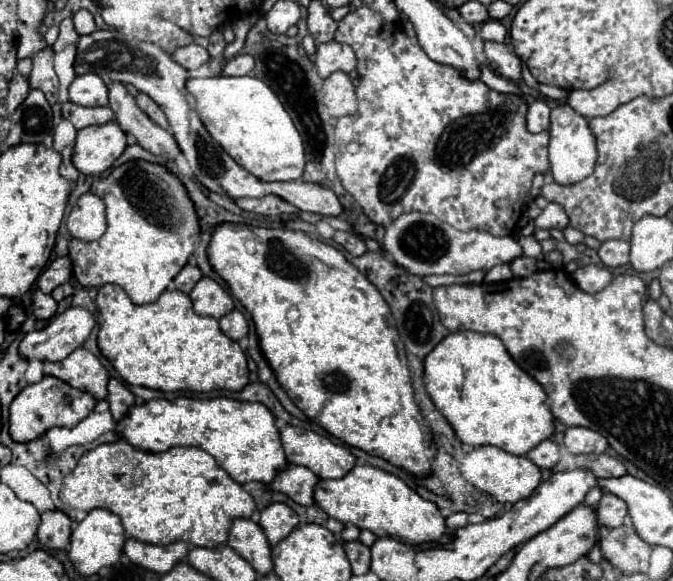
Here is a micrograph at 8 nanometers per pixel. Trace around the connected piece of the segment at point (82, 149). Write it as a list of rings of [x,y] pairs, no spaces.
[[[115,121],[77,131],[73,165],[83,175],[101,175],[125,151],[125,133]]]

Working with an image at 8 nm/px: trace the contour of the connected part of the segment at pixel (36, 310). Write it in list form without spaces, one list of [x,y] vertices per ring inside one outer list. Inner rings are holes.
[[[35,291],[33,293],[33,315],[37,319],[47,319],[47,317],[53,317],[57,311],[57,303],[51,295],[45,295],[43,291]]]

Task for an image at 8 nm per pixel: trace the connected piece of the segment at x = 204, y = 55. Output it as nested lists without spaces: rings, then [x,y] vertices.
[[[191,43],[187,47],[179,47],[171,57],[179,65],[183,65],[185,69],[197,69],[197,67],[209,63],[209,59],[211,59],[209,51],[205,47],[201,47],[201,45],[195,45],[195,43]]]

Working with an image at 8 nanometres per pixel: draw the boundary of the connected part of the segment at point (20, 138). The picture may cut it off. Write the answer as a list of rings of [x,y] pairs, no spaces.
[[[39,89],[29,91],[27,99],[11,117],[11,129],[5,139],[7,147],[21,143],[43,143],[53,131],[53,111]]]

